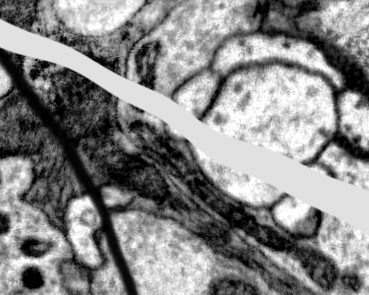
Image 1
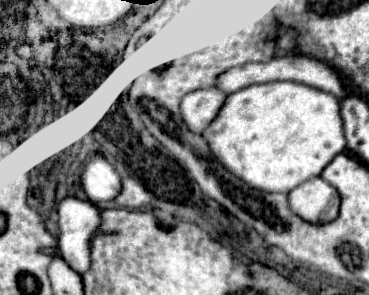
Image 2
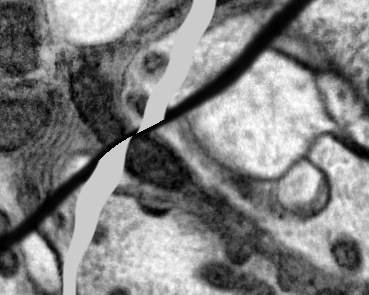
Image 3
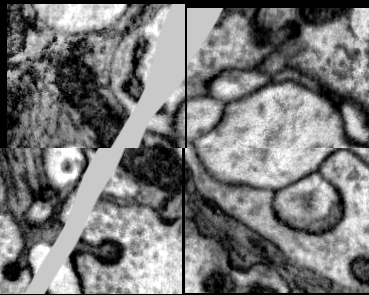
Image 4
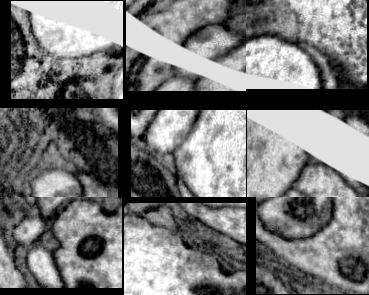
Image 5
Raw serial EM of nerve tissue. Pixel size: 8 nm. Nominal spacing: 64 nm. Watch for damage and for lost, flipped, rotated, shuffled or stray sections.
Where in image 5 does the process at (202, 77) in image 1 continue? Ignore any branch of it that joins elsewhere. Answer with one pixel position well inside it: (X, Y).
(174, 123)

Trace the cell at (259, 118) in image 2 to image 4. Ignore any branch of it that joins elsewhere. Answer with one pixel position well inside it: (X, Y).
(276, 142)

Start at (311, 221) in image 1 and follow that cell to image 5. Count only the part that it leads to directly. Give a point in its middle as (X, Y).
(297, 213)

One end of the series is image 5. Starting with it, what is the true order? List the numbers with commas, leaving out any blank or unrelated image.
5, 4, 3, 2, 1

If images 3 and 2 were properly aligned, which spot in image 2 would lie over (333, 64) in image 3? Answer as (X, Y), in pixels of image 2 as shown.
(344, 86)

